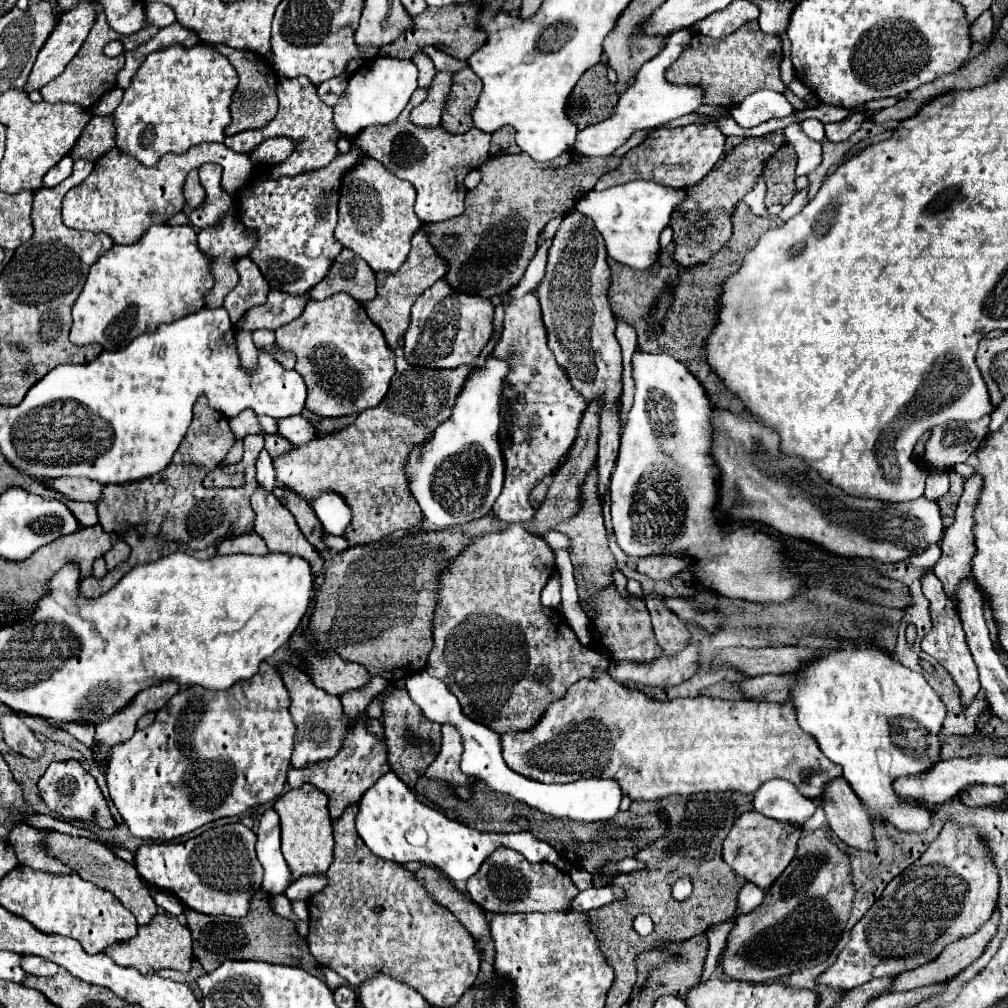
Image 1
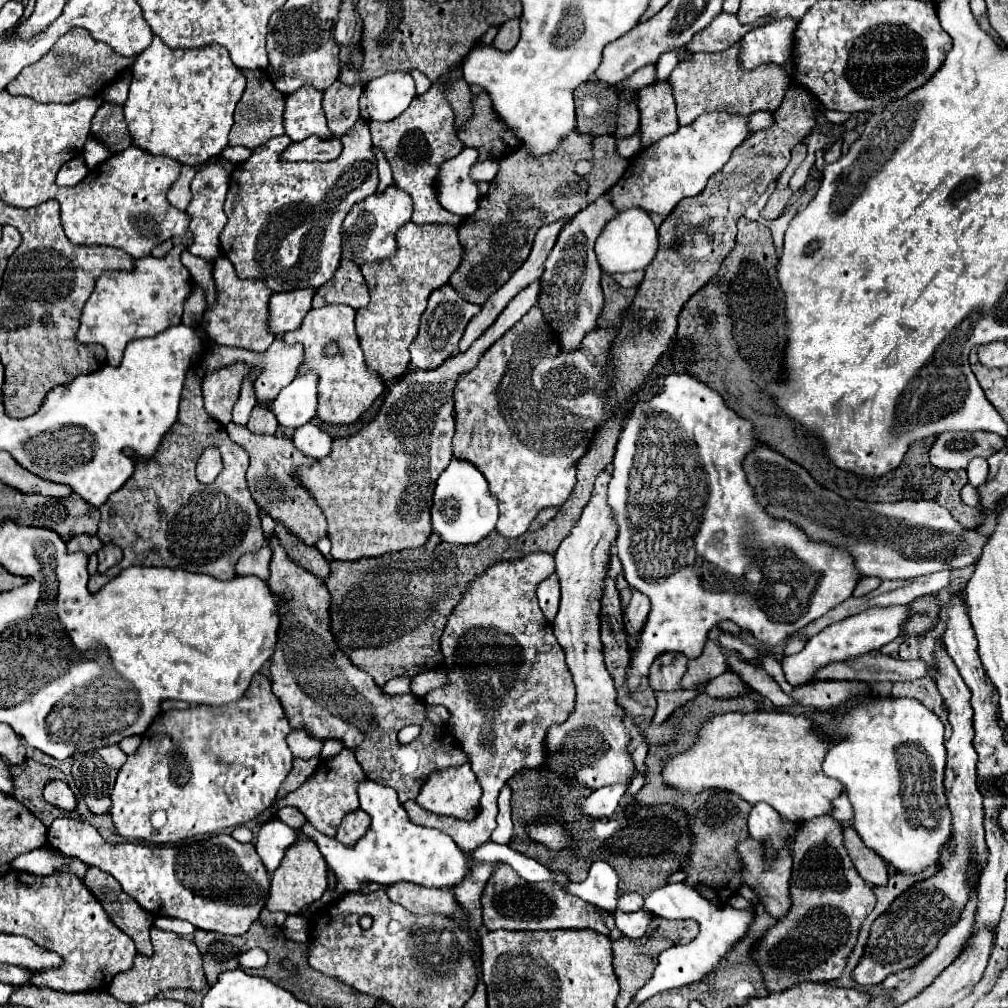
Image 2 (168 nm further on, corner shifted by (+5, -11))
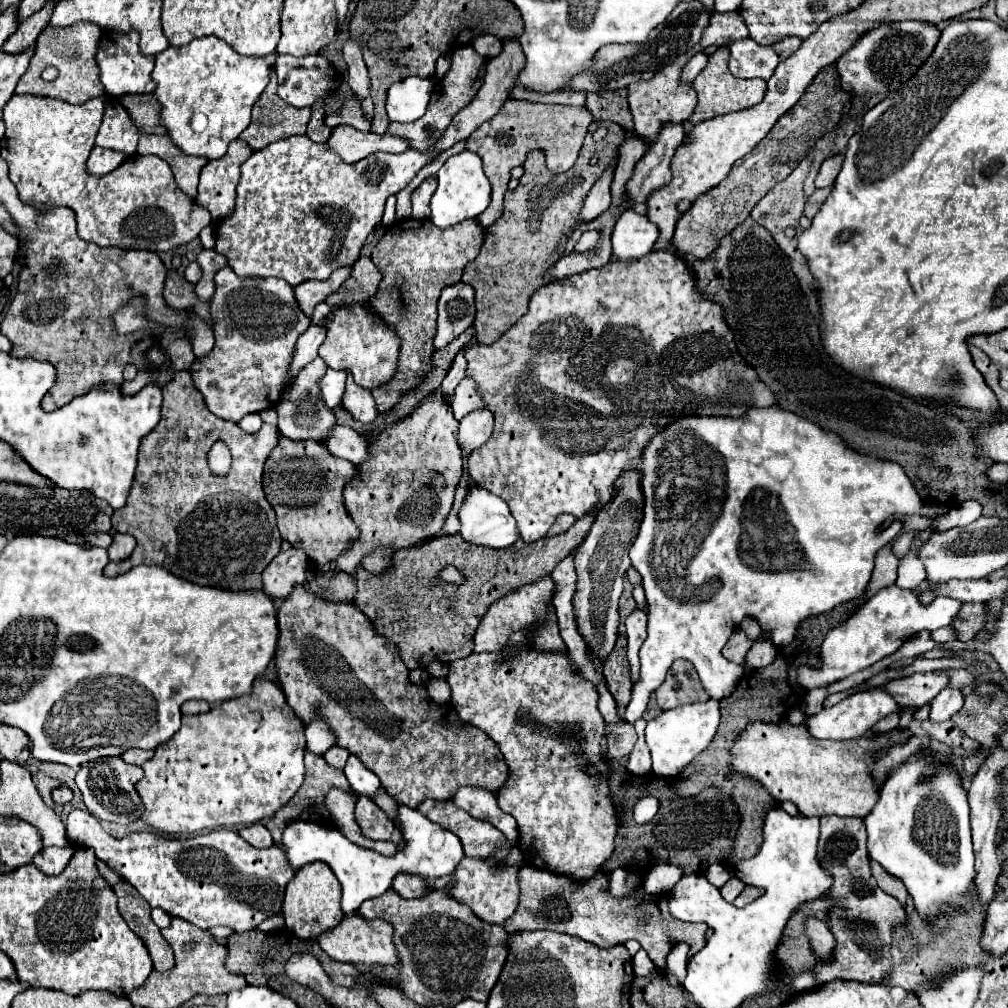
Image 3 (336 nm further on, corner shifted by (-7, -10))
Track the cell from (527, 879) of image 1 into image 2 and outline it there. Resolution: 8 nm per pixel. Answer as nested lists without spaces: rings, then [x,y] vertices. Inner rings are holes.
[[[510,866],[494,868],[482,892],[482,922],[488,930],[556,930],[556,928],[592,928],[600,934],[610,934],[596,908],[578,896],[564,892],[552,882],[526,882]]]

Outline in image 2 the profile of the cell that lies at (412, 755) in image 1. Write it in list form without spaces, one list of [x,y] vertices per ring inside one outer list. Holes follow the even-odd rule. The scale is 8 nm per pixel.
[[[276,534],[268,538],[268,548],[272,550],[268,584],[272,592],[286,600],[270,674],[272,690],[286,710],[290,726],[304,728],[322,740],[340,738],[346,746],[356,748],[356,758],[366,776],[376,784],[394,788],[400,804],[416,800],[430,772],[468,762],[460,744],[454,742],[450,728],[432,726],[424,716],[422,702],[414,694],[388,696],[372,678],[354,668],[346,656],[336,656],[340,650],[328,630],[330,594],[324,580],[296,566],[280,546]],[[410,724],[420,724],[424,730],[410,744],[400,744],[396,734]]]

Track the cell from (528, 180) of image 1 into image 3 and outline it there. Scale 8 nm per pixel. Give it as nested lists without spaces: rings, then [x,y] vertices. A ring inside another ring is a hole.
[[[594,121],[590,125],[586,141],[582,145],[578,161],[574,163],[572,169],[568,169],[566,173],[560,173],[560,175],[552,175],[546,169],[544,153],[542,151],[532,151],[528,155],[528,159],[524,163],[524,175],[520,179],[520,185],[516,187],[516,191],[506,191],[506,197],[504,197],[504,201],[506,201],[504,203],[504,215],[494,225],[490,225],[484,231],[484,243],[482,243],[480,255],[466,265],[464,275],[462,275],[462,281],[470,283],[474,287],[474,291],[476,291],[476,309],[478,309],[478,315],[476,315],[474,327],[476,327],[476,341],[478,343],[490,345],[492,341],[500,339],[502,333],[508,331],[528,311],[528,303],[530,303],[532,293],[536,289],[540,289],[542,285],[548,283],[546,281],[546,273],[560,259],[560,255],[556,257],[560,241],[564,241],[566,235],[572,231],[572,227],[580,221],[580,209],[584,205],[584,197],[588,195],[588,191],[594,185],[594,181],[600,177],[600,171],[604,171],[614,161],[616,147],[622,141],[624,141],[624,131],[622,131],[620,125],[616,125],[612,121],[600,121],[600,123]],[[600,125],[604,125],[608,129],[608,135],[602,141],[596,143],[592,139],[592,131],[596,127],[600,127]],[[592,155],[598,155],[598,163],[596,165],[588,165],[588,161],[590,161]]]

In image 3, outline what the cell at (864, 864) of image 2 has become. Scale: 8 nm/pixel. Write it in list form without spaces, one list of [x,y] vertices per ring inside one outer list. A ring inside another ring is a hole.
[[[870,861],[870,865],[872,865],[872,875],[874,875],[878,887],[880,887],[884,893],[896,897],[902,905],[906,905],[906,903],[908,903],[908,891],[904,889],[904,883],[902,883],[900,879],[896,879],[896,877],[890,877],[890,875],[884,871],[884,867],[880,867],[876,861]]]

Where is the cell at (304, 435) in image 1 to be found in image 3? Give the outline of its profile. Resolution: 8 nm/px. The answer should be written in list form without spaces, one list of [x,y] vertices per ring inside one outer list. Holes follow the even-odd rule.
[[[336,425],[330,433],[330,437],[324,441],[328,451],[340,459],[346,459],[354,465],[360,465],[368,461],[368,439],[366,435],[356,433],[350,427]]]

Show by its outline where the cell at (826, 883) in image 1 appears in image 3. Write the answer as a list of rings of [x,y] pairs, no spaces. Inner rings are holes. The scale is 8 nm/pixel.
[[[824,815],[820,817],[820,823],[822,833],[818,843],[818,861],[834,877],[834,887],[828,897],[836,901],[836,907],[828,911],[828,925],[838,945],[834,949],[834,963],[818,963],[816,979],[820,983],[828,983],[832,979],[848,979],[880,985],[892,967],[892,929],[896,925],[904,925],[908,915],[894,897],[886,895],[876,885],[876,879],[870,873],[864,819]]]

